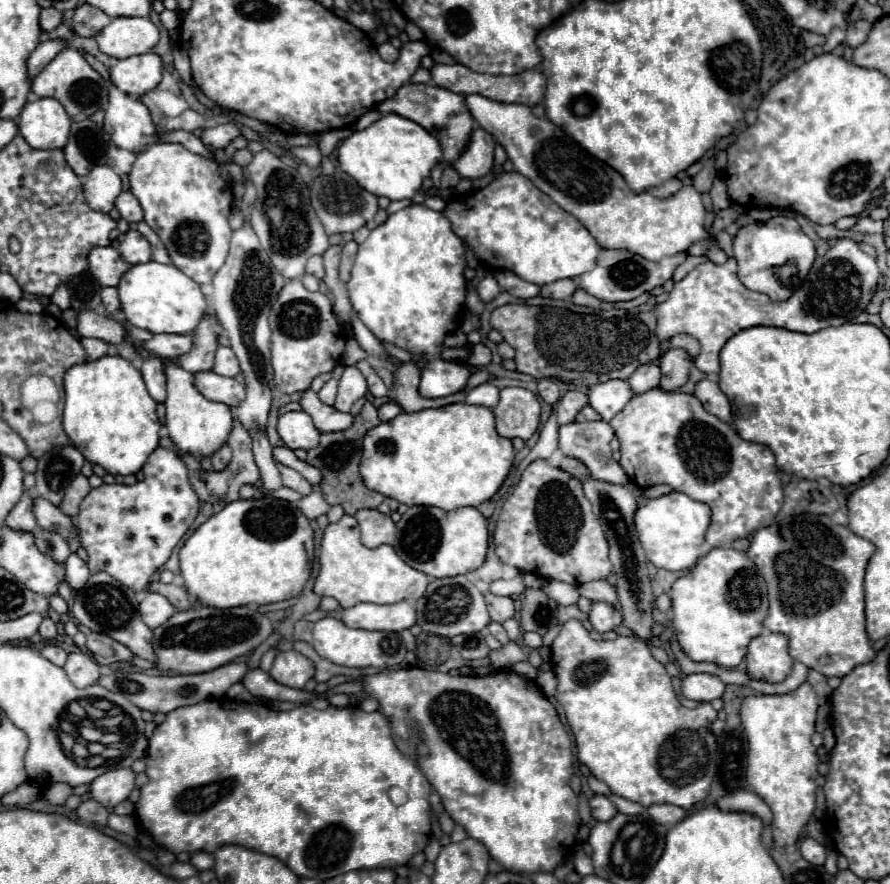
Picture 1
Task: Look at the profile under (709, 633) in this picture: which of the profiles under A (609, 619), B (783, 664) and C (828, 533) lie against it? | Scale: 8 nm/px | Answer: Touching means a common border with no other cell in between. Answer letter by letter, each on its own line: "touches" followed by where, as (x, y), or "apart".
A: apart
B: touches (748, 644)
C: touches (765, 585)

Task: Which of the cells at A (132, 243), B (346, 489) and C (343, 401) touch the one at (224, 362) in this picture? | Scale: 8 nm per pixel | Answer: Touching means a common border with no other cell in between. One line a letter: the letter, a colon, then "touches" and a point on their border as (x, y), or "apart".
A: apart
B: apart
C: apart

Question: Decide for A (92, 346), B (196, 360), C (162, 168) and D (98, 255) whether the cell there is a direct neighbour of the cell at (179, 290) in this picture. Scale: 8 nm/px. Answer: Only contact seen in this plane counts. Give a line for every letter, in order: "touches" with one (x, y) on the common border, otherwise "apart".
A: apart
B: touches (199, 322)
C: touches (186, 275)
D: touches (121, 276)

